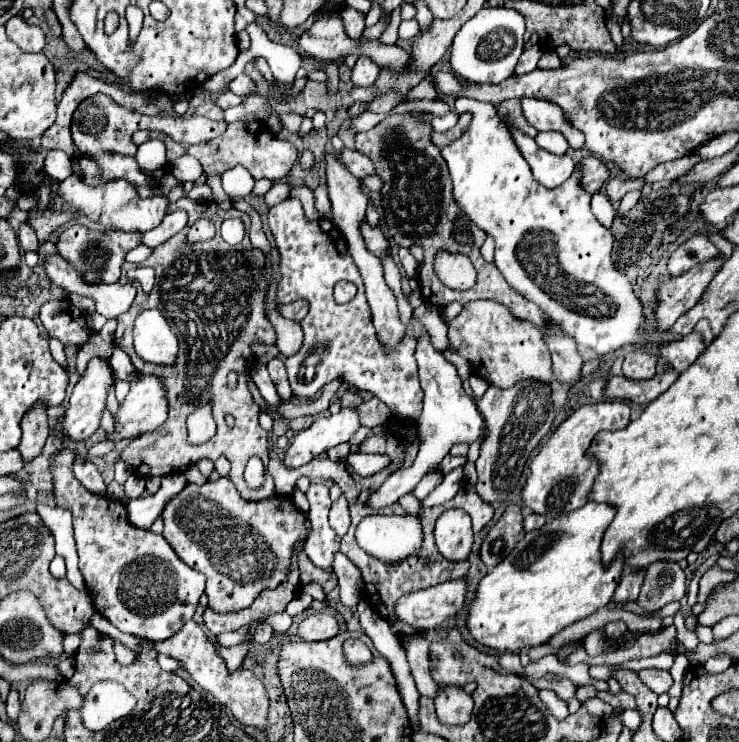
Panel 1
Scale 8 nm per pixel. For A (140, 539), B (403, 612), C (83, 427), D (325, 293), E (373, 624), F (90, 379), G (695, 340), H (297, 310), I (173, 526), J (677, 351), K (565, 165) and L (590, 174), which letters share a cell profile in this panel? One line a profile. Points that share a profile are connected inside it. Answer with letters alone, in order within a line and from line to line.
A
B
C F
D
E
G J
H
I
K
L

